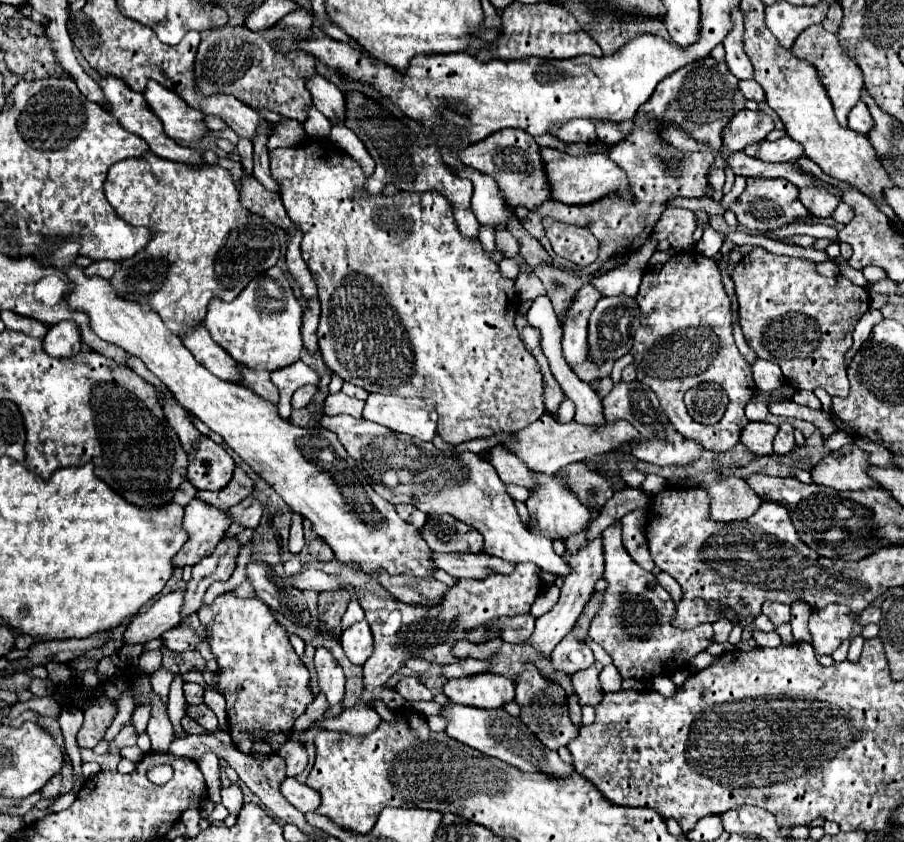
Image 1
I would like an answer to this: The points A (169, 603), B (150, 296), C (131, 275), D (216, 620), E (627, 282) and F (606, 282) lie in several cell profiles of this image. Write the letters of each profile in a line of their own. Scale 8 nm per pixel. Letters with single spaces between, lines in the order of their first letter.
A
B C
D
E F

